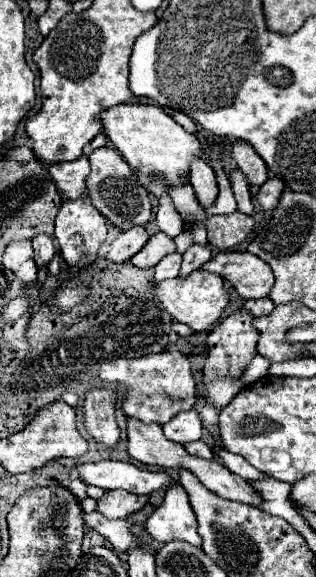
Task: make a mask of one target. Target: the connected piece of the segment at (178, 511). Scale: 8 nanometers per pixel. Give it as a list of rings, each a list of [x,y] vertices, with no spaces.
[[[180,484],[168,488],[164,502],[154,510],[154,514],[146,522],[148,532],[158,542],[168,540],[186,540],[192,546],[202,546],[202,540],[196,532],[196,516],[190,508],[188,494]]]

